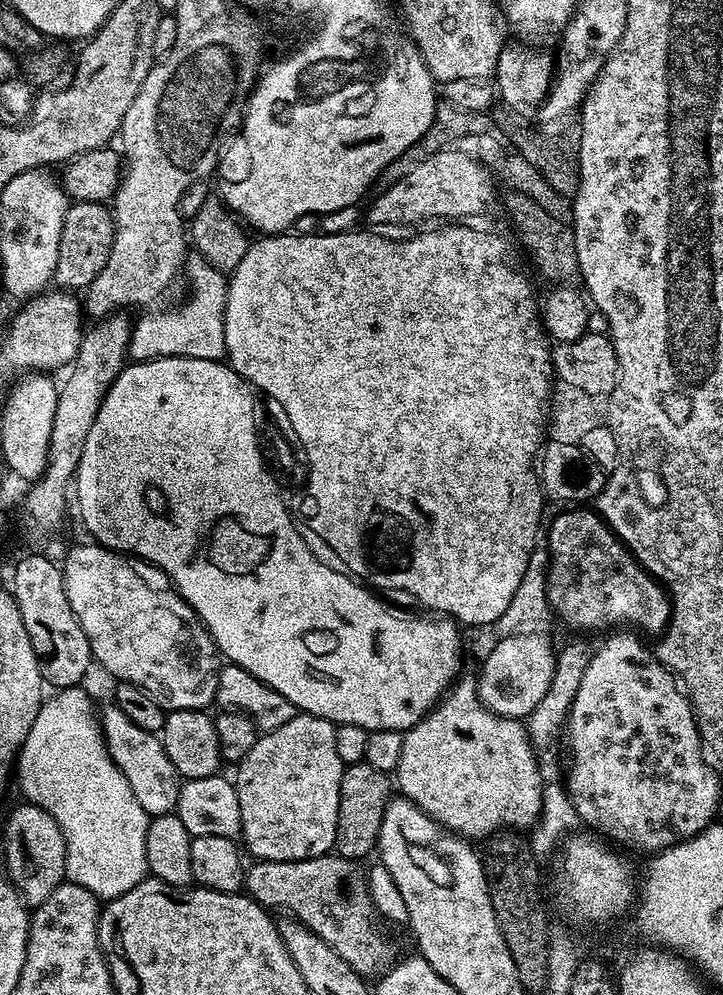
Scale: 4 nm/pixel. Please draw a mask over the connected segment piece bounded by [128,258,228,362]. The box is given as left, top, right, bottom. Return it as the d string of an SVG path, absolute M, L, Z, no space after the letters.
M192 258L192 259L189 259L187 261L186 276L187 276L187 272L188 272L188 301L186 301L185 304L181 306L181 308L176 308L173 310L173 312L152 312L152 311L149 311L147 314L144 314L144 315L149 314L149 316L142 317L140 321L137 319L135 321L135 323L133 323L132 337L130 338L130 342L128 343L128 355L129 355L129 357L131 357L131 359L133 361L139 362L142 360L157 360L159 356L181 356L182 358L206 358L207 360L219 360L219 361L223 361L225 359L225 356L226 356L226 334L224 333L224 311L226 310L226 298L228 297L228 280L225 278L225 275L223 273L220 273L220 272L214 270L214 268L212 266L210 266L206 261L201 260L199 258Z

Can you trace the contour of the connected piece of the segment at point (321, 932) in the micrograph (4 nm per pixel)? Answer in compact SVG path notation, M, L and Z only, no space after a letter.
M337 854L290 862L256 860L247 865L243 891L263 908L285 908L291 919L305 924L322 942L334 946L358 975L379 978L397 963L398 955L376 917L368 880L359 867L357 861Z

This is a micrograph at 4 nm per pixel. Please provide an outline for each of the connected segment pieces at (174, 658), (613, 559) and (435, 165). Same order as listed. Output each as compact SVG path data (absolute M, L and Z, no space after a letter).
M95 542L76 544L62 559L66 598L86 630L92 654L97 665L101 664L117 681L133 684L146 690L168 712L207 709L216 699L218 674L222 657L212 635L196 617L196 611L175 590L155 592L130 565L121 553L113 552Z
M572 506L562 511L548 530L548 602L555 619L560 619L568 628L577 628L580 634L628 625L654 636L663 633L672 616L672 602L667 589L641 567L599 514L592 510L587 512L584 508L587 507Z
M455 147L435 152L422 162L412 166L405 176L393 180L388 189L366 208L366 220L380 230L400 228L403 224L416 224L419 220L432 222L464 222L467 216L480 216L497 199L498 192L492 189L493 173L479 159L456 152Z

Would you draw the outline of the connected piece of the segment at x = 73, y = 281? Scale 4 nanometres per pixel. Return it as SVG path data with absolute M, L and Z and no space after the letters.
M80 201L69 205L58 244L58 263L53 283L65 291L87 289L90 282L105 268L115 233L115 217L107 205Z

